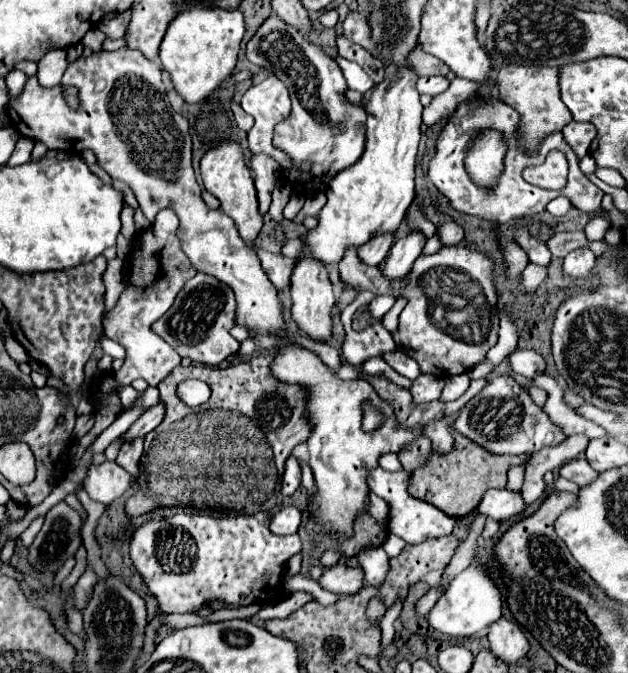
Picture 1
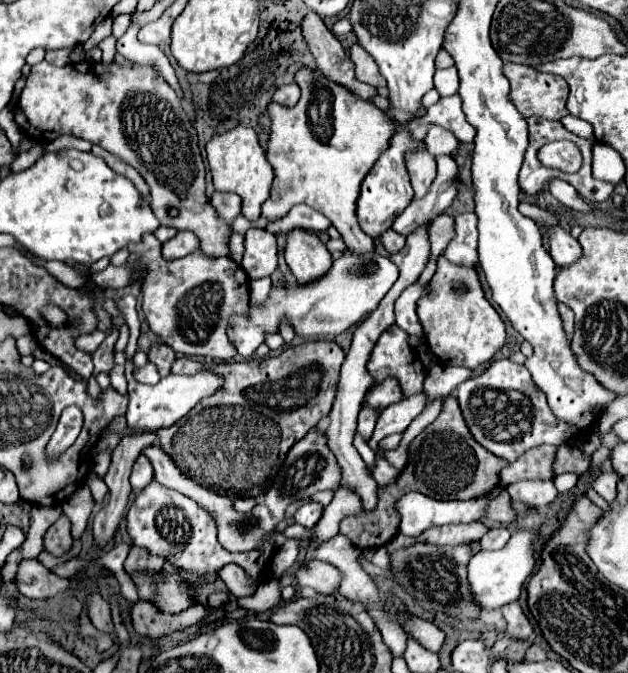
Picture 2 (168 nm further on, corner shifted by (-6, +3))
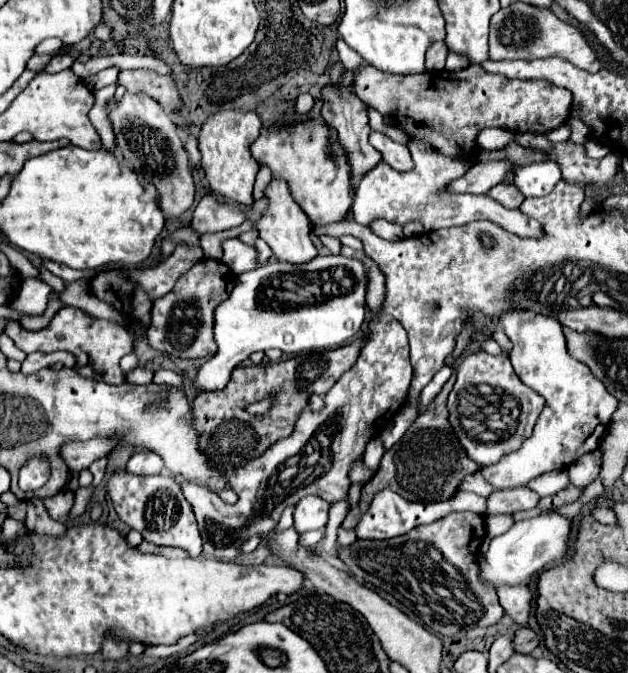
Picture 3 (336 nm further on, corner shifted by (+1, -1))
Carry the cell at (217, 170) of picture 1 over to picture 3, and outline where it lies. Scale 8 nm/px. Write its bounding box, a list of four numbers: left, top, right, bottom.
[198,111,262,203]

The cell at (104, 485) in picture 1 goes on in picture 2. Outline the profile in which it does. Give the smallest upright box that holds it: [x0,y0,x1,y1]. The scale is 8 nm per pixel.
[129,455,153,493]

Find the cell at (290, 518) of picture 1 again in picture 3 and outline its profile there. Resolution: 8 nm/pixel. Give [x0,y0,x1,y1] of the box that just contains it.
[294,495,332,533]

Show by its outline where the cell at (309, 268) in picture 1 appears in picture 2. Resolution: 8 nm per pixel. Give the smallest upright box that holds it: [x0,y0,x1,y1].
[285,229,333,285]

